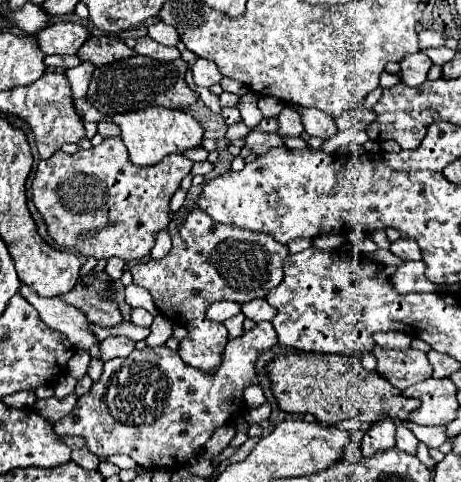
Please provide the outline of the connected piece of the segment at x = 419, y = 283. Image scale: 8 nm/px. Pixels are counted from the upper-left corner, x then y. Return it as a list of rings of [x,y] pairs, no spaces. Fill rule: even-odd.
[[[404,262],[390,276],[390,282],[398,294],[410,292],[436,292],[438,284],[432,284],[424,276],[424,262]]]

